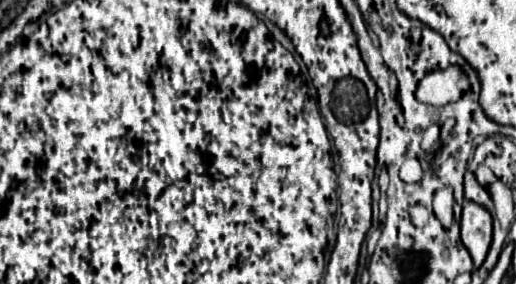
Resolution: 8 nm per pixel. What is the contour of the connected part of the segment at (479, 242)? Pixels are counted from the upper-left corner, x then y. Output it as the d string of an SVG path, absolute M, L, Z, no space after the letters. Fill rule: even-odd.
M465 202L461 218L461 242L469 250L475 268L479 268L489 252L493 238L493 222L487 208L475 202Z

